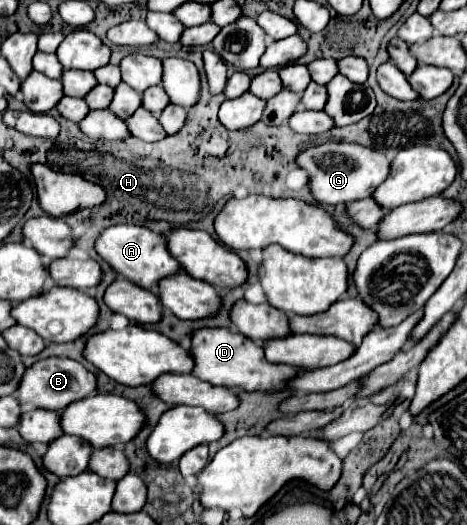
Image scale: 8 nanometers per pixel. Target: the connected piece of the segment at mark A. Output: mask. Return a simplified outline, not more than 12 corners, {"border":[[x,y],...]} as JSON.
{"border":[[139,225],[99,233],[95,251],[145,289],[179,263],[165,237]]}

